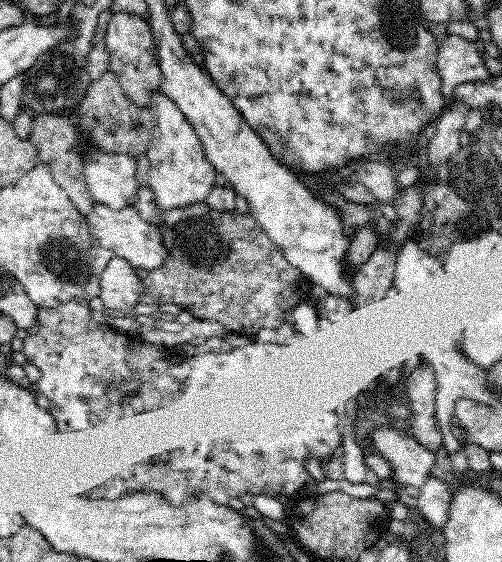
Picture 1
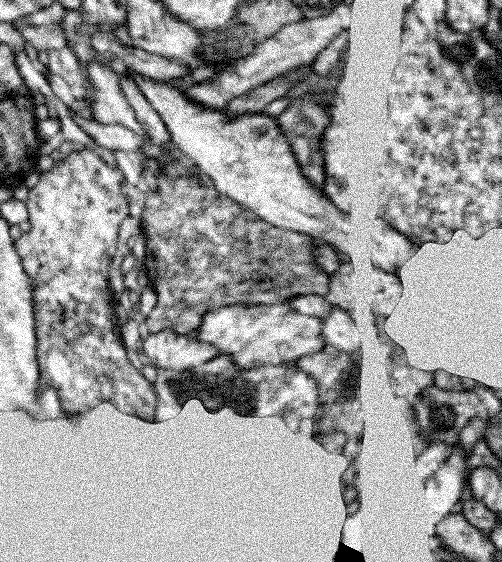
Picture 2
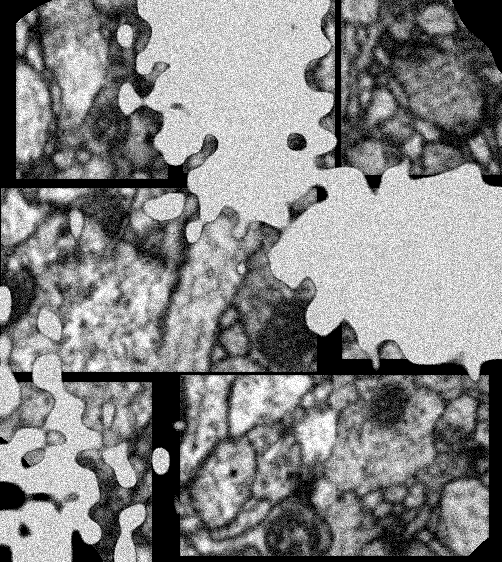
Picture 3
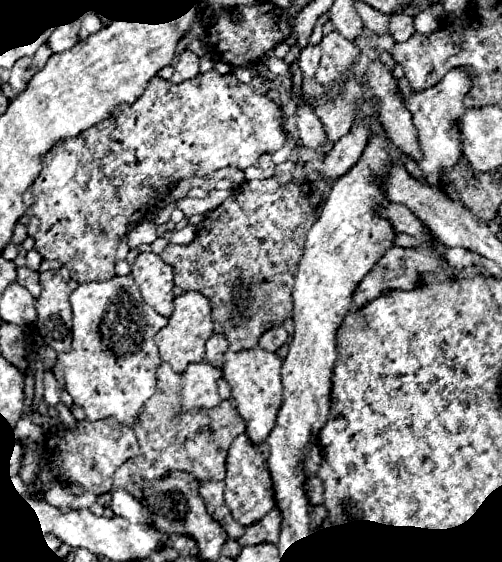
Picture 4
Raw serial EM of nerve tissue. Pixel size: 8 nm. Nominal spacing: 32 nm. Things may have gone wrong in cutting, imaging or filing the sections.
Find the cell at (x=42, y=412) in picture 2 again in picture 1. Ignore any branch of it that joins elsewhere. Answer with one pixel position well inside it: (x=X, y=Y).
(x=132, y=527)

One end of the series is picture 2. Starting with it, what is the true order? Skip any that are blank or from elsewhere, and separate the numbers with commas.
2, 4, 1, 3

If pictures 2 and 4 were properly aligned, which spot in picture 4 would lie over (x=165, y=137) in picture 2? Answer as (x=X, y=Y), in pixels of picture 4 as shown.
(x=339, y=170)

